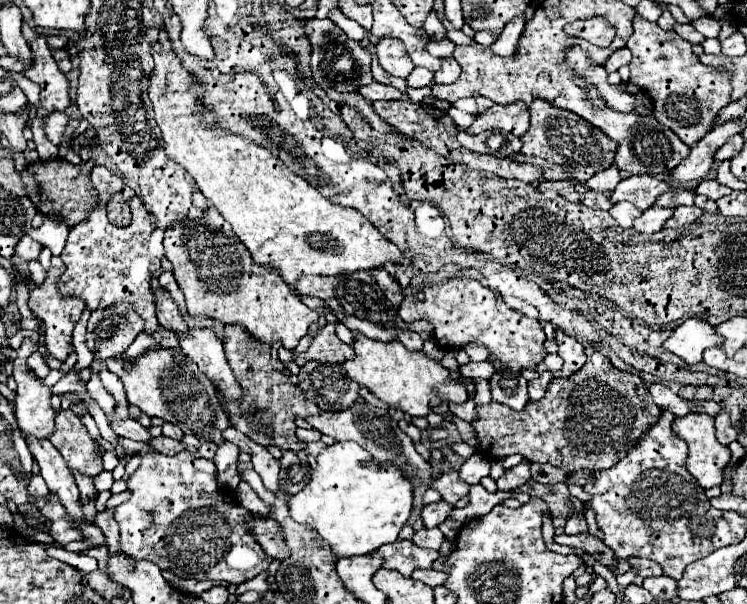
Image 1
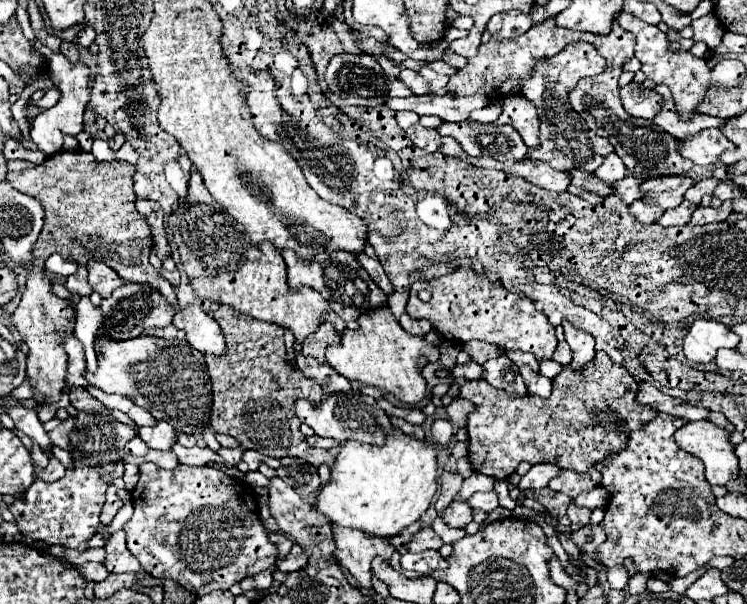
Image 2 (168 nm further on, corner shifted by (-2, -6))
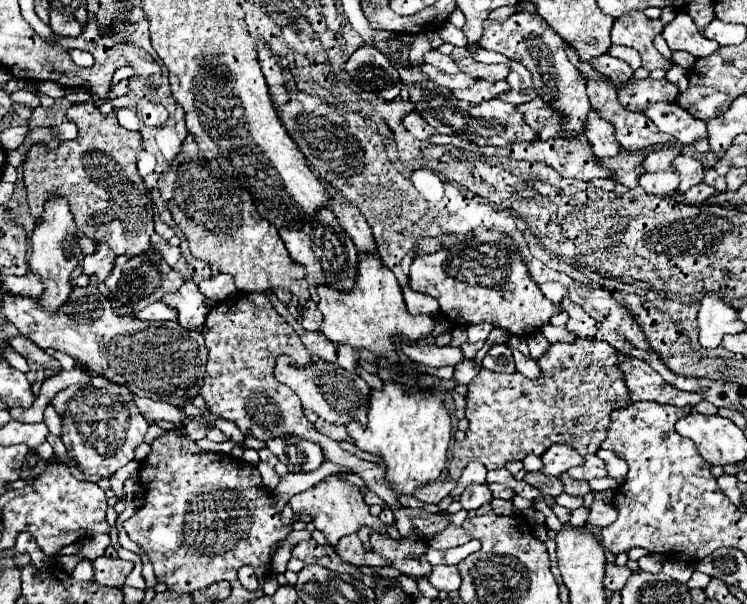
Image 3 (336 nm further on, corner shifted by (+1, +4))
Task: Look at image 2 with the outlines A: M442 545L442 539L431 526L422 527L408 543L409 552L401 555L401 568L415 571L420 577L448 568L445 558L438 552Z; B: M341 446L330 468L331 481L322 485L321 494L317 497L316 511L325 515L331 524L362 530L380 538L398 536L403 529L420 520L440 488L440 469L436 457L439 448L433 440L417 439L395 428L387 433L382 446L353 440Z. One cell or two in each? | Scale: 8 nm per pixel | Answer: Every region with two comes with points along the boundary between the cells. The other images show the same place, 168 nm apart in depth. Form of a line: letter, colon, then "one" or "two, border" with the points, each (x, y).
A: two, border (437, 551), (435, 549), (425, 549), (419, 552), (409, 552)
B: one

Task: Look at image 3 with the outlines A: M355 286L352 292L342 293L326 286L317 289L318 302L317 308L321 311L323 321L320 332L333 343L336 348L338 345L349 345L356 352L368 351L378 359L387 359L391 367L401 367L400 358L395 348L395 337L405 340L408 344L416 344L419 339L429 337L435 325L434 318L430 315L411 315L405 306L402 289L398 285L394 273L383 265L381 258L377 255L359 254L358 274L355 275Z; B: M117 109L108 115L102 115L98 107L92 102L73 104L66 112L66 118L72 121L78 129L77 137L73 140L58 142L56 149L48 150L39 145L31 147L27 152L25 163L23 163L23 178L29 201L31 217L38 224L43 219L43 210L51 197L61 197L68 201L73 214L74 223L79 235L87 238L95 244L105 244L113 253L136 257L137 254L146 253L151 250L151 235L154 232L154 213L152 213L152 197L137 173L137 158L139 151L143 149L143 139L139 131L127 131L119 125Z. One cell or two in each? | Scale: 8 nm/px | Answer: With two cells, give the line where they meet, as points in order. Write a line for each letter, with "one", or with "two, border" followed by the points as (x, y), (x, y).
A: one
B: one

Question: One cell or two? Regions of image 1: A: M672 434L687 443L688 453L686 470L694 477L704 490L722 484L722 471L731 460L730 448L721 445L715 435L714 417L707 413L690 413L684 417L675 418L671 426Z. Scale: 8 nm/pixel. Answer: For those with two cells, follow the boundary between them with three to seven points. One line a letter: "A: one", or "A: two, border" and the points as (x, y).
A: one

